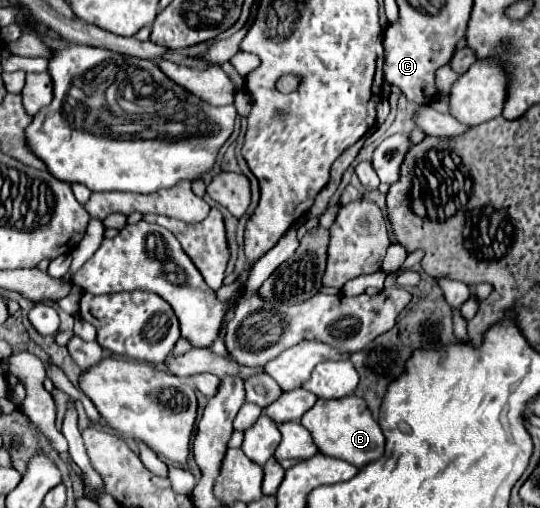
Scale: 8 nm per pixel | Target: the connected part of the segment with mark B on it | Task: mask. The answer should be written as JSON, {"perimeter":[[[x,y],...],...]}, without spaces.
{"perimeter":[[[350,395],[342,399],[318,399],[316,407],[312,407],[300,423],[312,433],[314,443],[324,455],[334,455],[336,459],[346,459],[348,463],[356,467],[364,467],[370,461],[376,461],[382,457],[384,451],[384,435],[378,427],[376,419],[372,417],[368,405],[364,399]]]}

